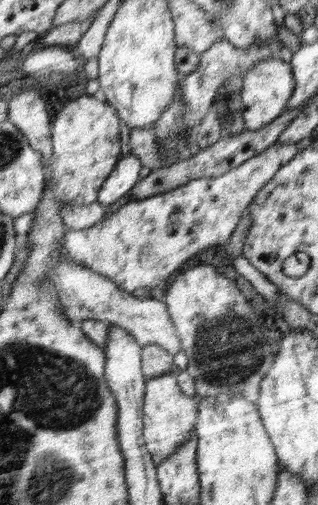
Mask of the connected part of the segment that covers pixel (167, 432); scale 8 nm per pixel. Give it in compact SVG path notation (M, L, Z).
M165 373L160 377L146 380L143 406L143 438L145 448L151 453L153 464L159 466L161 461L171 457L175 449L195 433L197 426L198 398L181 392L174 373Z

